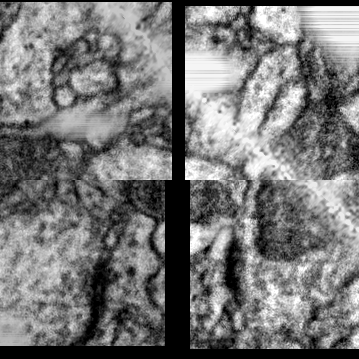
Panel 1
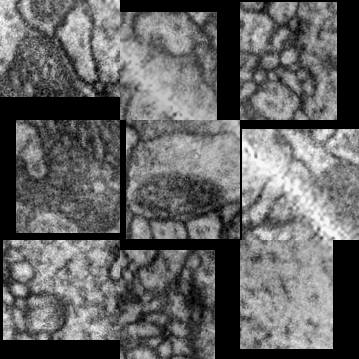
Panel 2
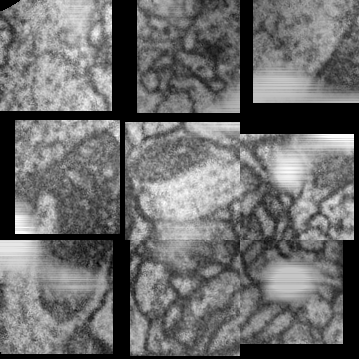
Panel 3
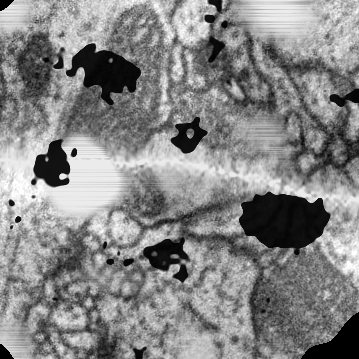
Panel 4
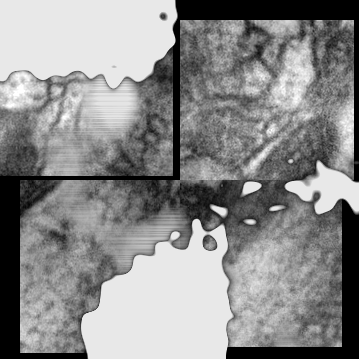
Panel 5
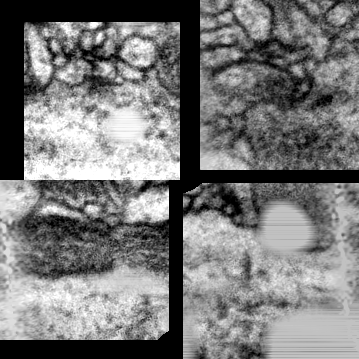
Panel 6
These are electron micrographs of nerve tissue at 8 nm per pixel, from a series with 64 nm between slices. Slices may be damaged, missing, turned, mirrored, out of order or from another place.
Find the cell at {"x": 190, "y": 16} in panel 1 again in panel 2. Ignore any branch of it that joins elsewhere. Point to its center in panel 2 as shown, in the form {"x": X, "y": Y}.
{"x": 174, "y": 31}

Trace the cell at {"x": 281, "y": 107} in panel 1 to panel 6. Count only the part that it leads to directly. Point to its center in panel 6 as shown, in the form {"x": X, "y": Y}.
{"x": 156, "y": 206}

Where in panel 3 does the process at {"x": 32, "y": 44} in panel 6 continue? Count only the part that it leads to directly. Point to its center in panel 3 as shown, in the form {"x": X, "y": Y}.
{"x": 160, "y": 1}

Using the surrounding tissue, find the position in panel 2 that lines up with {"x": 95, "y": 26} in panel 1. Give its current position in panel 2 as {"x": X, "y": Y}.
{"x": 283, "y": 50}

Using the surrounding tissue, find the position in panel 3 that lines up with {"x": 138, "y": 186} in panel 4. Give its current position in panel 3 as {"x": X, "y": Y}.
{"x": 159, "y": 159}

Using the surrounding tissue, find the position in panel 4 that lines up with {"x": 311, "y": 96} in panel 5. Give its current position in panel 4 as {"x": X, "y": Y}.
{"x": 176, "y": 9}

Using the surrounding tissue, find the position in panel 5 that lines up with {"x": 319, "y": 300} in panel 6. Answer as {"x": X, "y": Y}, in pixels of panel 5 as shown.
{"x": 113, "y": 186}

